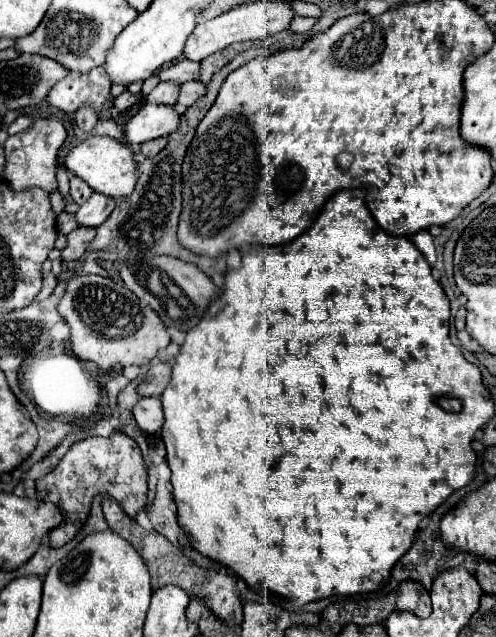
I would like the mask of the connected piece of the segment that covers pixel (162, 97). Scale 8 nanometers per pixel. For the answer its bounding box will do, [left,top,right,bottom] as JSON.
[145,82,179,106]

